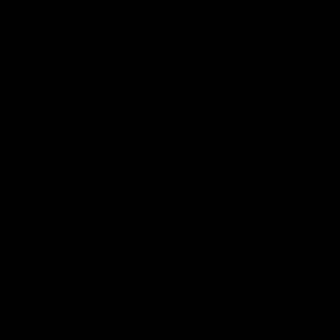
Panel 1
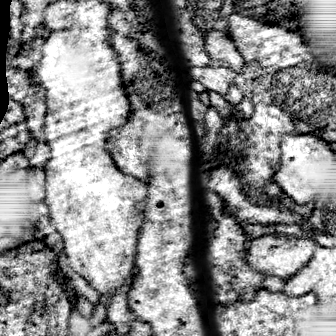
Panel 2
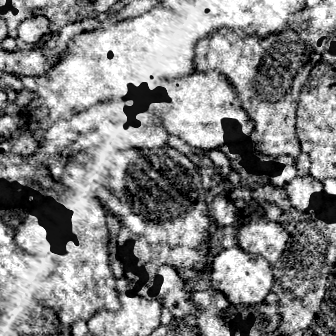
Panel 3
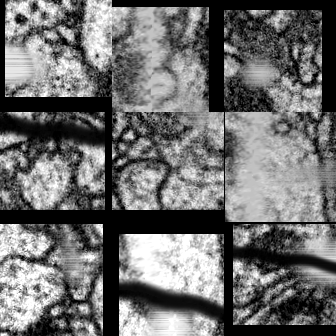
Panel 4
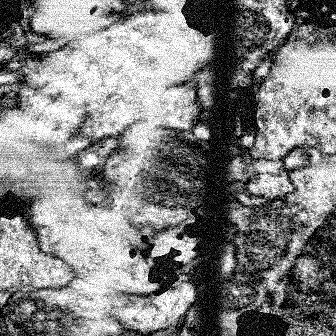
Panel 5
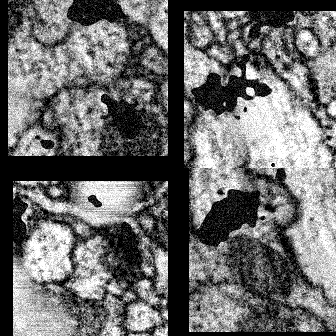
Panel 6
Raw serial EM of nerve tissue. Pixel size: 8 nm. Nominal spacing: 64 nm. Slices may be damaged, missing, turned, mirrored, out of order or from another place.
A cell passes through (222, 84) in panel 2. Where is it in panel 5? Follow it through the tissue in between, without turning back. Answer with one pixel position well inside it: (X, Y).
(271, 186)

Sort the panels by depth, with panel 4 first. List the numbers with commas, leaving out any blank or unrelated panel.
4, 5, 3, 6, 2

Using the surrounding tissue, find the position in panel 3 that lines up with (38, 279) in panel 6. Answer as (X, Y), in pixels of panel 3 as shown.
(268, 288)

